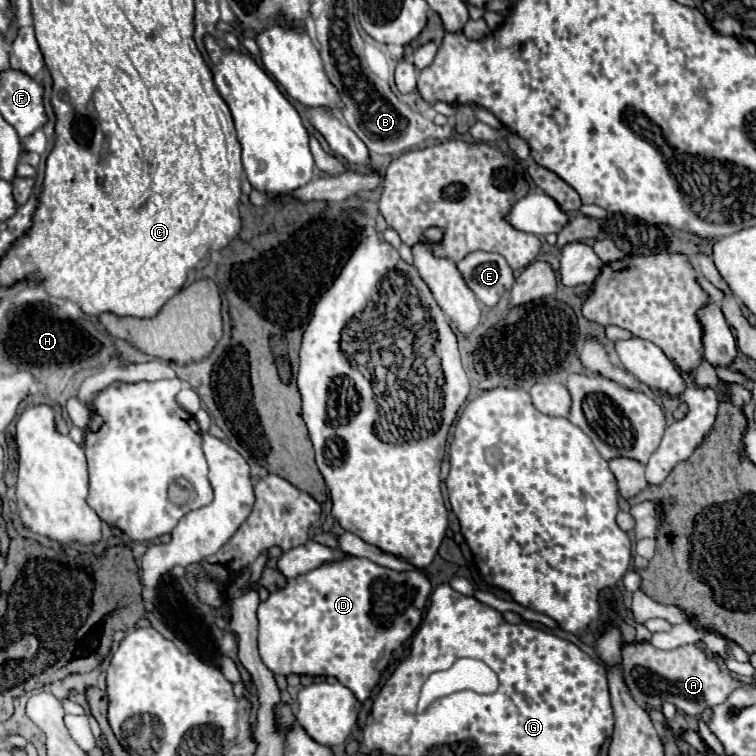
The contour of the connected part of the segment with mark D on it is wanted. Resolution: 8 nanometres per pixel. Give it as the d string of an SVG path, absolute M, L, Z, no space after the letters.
M349 556L337 564L315 568L299 578L291 578L283 590L273 592L269 600L261 602L257 610L261 660L269 670L283 676L335 676L363 702L377 686L391 652L417 630L429 594L431 584L421 572L395 572L367 558Z

